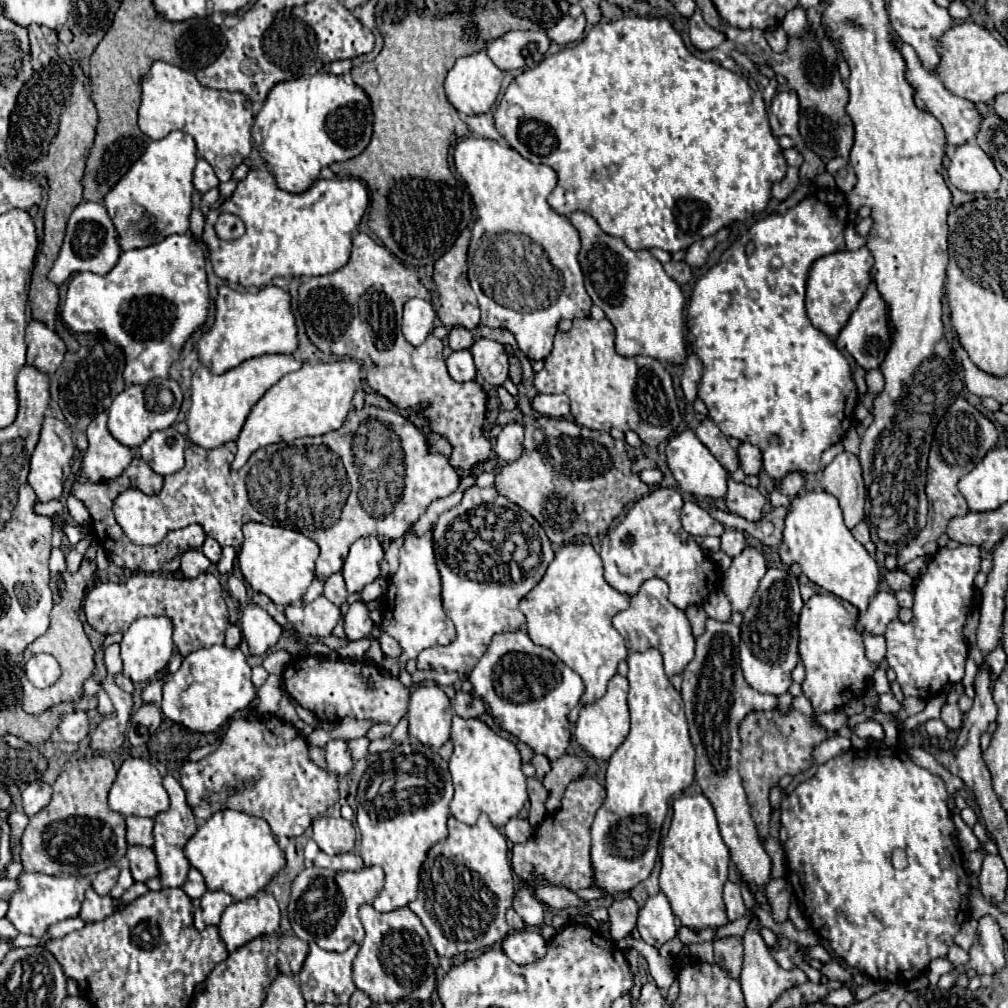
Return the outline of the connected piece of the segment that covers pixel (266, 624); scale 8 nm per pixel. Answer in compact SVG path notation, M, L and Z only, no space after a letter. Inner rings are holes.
M247 605L241 613L241 633L247 639L249 653L263 655L281 639L281 625L261 607Z

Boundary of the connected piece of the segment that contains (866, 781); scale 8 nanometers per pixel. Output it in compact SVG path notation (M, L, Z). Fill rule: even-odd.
M885 747L885 749L849 749L847 753L829 759L827 763L817 767L817 773L803 781L787 799L781 801L781 847L785 851L787 859L787 871L789 871L789 883L795 889L797 899L805 907L805 915L811 923L811 927L831 943L837 957L841 957L847 965L865 971L869 977L895 983L895 985L907 985L915 977L923 975L931 961L939 957L947 957L949 947L953 945L953 937L959 933L961 925L969 919L969 881L967 873L963 869L963 855L961 849L955 843L955 825L951 821L951 813L947 809L947 789L939 775L929 773L927 769L913 763L913 759L903 753L903 749L897 747ZM893 849L905 849L909 857L907 869L893 869L889 855Z

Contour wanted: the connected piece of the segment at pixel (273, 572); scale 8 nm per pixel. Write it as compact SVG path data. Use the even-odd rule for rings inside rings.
M255 521L243 525L243 535L245 543L237 559L241 573L245 581L253 587L253 591L267 595L277 607L299 603L307 587L315 579L315 561L319 557L319 545L307 539L303 533Z

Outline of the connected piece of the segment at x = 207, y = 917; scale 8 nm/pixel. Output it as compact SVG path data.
M207 891L200 898L200 906L194 913L193 924L196 929L202 931L208 926L219 925L223 911L231 903L233 903L233 899L225 891Z

